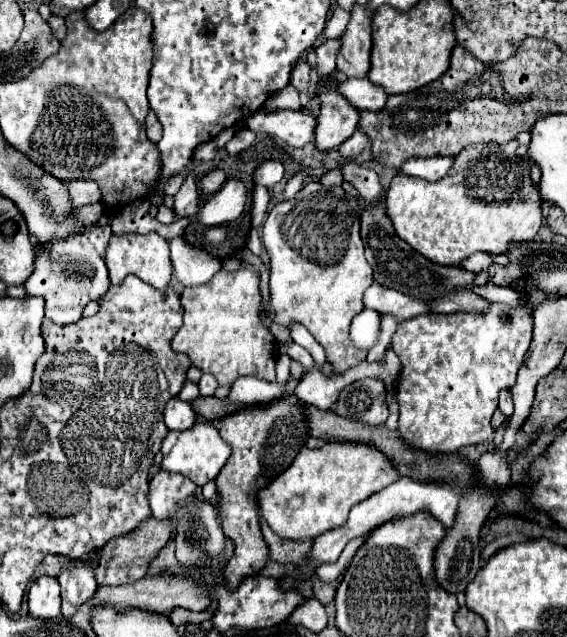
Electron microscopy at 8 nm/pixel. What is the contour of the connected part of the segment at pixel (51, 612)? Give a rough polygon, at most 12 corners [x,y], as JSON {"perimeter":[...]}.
{"perimeter":[[36,578],[28,592],[30,616],[60,616],[60,584]]}

